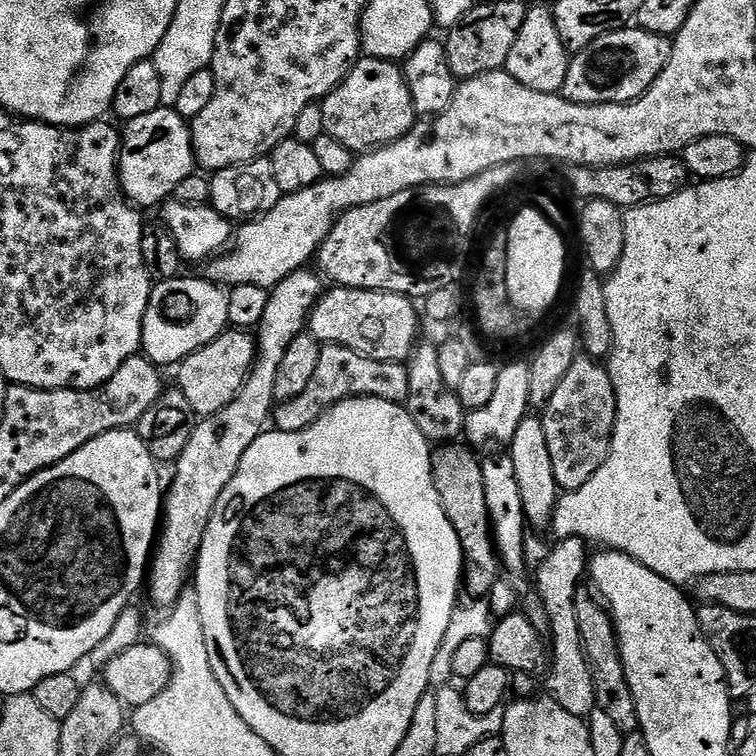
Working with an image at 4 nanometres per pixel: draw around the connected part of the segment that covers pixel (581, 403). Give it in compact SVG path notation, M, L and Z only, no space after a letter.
M577 355L574 366L566 373L566 378L554 390L554 398L542 409L542 419L546 430L546 447L550 450L550 462L554 466L556 487L567 494L578 490L578 486L586 486L594 474L598 474L598 466L606 462L612 449L612 431L616 425L616 391L607 367L591 356Z

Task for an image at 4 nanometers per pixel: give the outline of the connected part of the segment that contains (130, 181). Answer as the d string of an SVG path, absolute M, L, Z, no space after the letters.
M161 106L158 110L150 110L150 114L142 114L142 118L127 121L120 141L120 185L129 202L141 210L147 210L157 204L163 205L169 198L175 197L178 186L186 178L194 175L197 167L192 130L189 121L183 120L175 108Z

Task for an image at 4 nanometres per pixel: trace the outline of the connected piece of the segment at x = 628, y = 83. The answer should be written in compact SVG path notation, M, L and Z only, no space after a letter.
M625 26L617 32L608 32L571 57L562 95L565 100L575 104L628 104L650 90L658 74L662 74L662 70L668 65L671 53L672 40L669 37L647 32L645 28Z

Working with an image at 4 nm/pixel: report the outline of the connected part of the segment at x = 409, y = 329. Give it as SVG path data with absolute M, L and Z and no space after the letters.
M332 286L321 295L308 314L307 331L321 345L337 344L346 346L366 358L374 358L378 362L394 362L399 364L407 361L416 351L420 336L421 313L411 299L400 293L386 293L382 290L366 290L365 288L342 288Z

